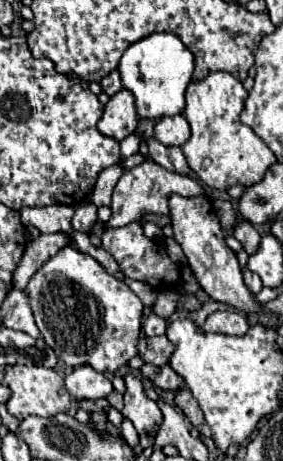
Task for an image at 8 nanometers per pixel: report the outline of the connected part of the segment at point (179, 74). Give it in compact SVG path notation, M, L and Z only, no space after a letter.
M151 33L149 37L135 41L127 47L117 67L117 71L121 73L121 83L135 95L137 115L143 119L159 119L183 113L185 89L191 83L193 69L193 53L175 33Z

